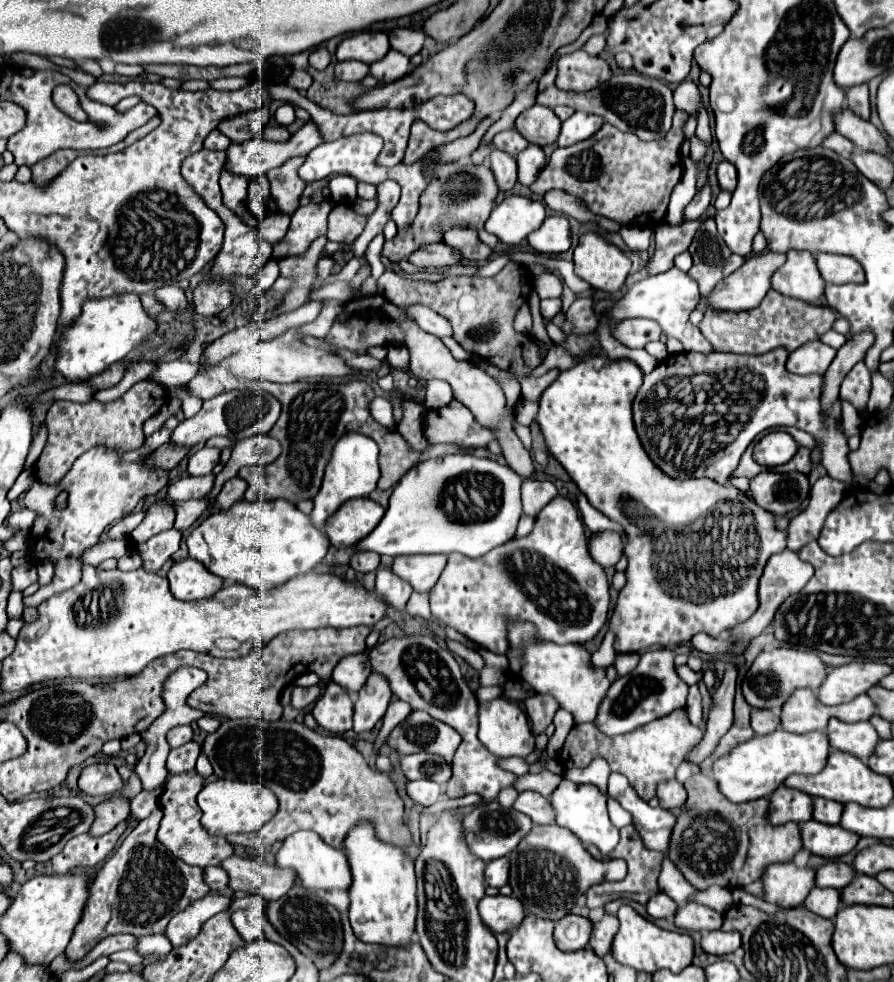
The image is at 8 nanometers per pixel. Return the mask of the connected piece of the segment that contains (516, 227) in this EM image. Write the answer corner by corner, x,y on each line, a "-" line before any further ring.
508,196
494,206
486,220
486,230
508,246
520,244
530,232
538,230
546,218
546,210
540,202
524,196

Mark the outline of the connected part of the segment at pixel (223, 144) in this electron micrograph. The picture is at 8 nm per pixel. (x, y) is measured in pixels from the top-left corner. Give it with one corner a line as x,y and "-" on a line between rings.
220,130
210,132
210,136
204,140
204,148
208,150
226,150
228,146
230,146
230,140

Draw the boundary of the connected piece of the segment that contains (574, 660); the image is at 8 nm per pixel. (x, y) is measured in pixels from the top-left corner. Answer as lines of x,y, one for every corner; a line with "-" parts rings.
512,624
510,626
510,674
514,678
524,680
540,694
550,694
558,700
560,708
568,710
574,716
574,724
592,722
596,718
598,706
606,696
610,682
604,674
604,668
590,668
590,654
580,644
554,644
554,642
540,642
536,638
536,628
532,624

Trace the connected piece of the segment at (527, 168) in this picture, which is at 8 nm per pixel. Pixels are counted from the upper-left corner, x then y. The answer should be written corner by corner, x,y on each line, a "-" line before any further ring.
530,144
526,150
522,150
516,160
518,160
518,182
522,186
530,186
540,174
540,170
546,166
546,156
542,148
536,144

